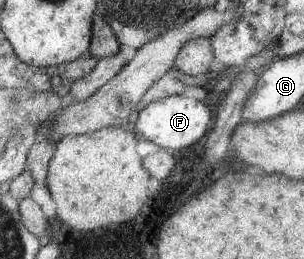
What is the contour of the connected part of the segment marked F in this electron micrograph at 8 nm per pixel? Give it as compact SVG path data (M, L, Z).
M173 95L141 110L134 126L134 130L154 147L179 151L196 144L200 138L204 138L214 128L214 118L212 118L210 108L202 100Z

